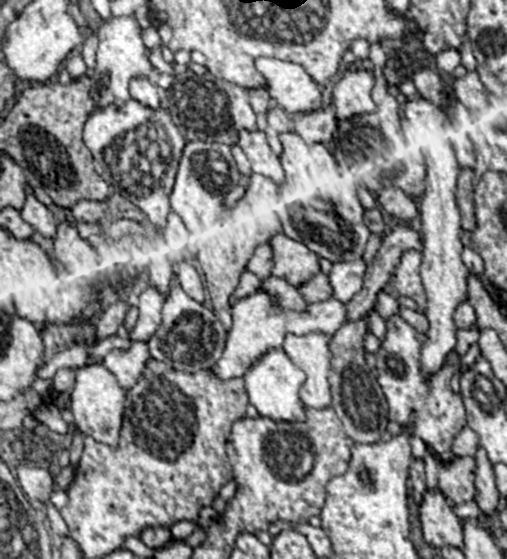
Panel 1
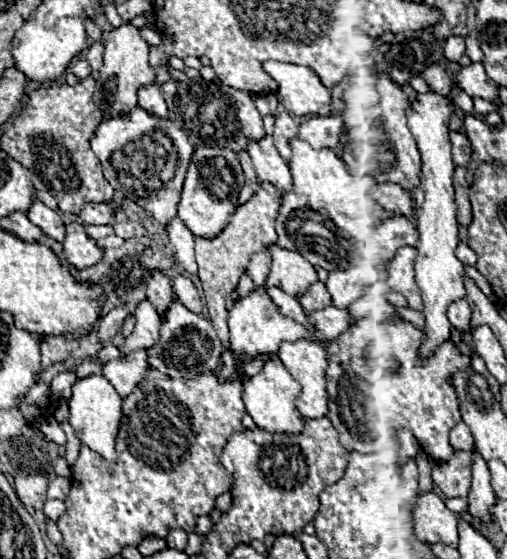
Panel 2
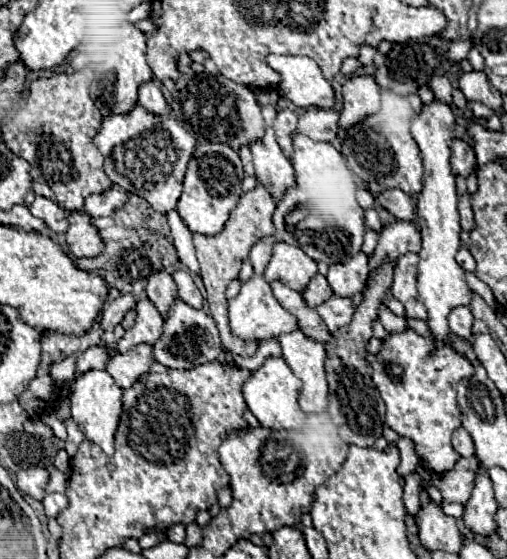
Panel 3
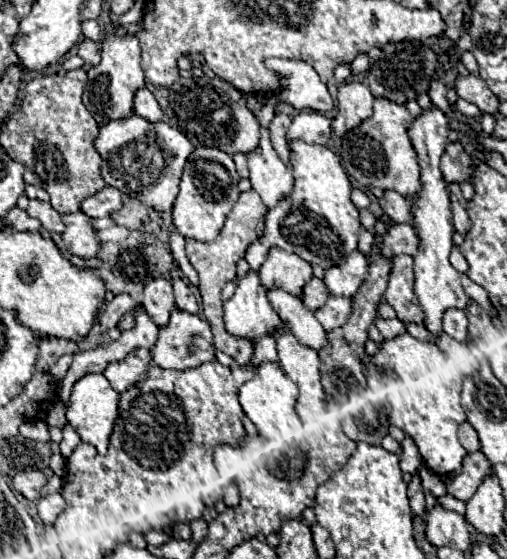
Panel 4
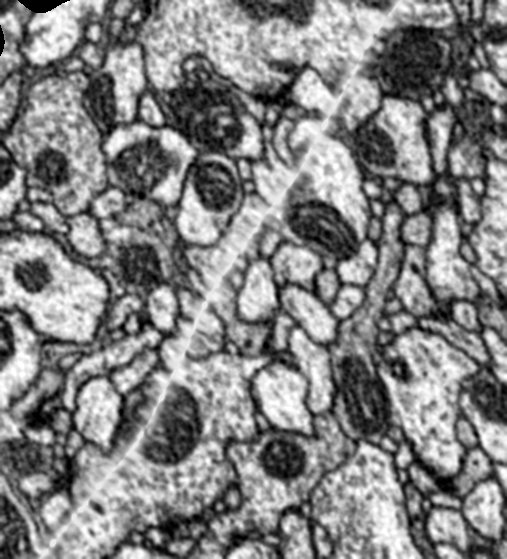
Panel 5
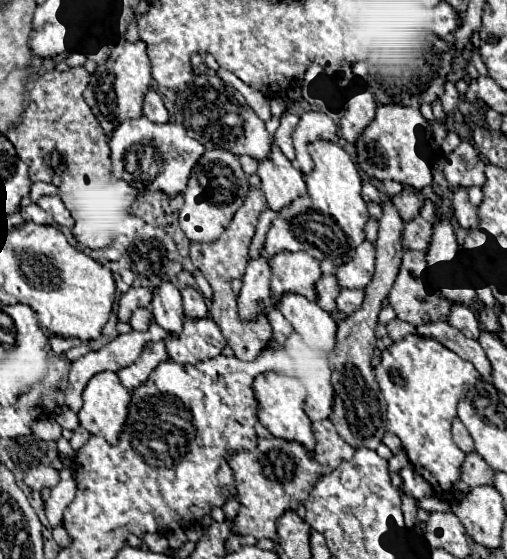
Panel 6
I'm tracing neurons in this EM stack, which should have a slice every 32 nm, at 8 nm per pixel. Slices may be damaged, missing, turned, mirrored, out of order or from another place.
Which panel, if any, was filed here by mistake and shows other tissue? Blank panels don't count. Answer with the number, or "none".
none

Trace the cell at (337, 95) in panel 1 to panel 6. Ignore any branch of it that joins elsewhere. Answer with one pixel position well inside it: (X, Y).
(361, 103)

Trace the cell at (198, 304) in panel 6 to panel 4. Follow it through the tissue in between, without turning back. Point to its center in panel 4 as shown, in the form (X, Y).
(185, 299)

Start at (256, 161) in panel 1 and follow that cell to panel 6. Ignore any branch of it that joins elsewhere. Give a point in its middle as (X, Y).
(282, 183)

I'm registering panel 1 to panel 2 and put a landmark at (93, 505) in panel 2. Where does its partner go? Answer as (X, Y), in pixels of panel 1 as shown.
(97, 496)

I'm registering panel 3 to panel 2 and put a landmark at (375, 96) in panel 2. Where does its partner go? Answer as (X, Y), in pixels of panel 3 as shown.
(379, 102)

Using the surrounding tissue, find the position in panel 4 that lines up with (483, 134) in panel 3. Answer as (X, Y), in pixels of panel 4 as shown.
(477, 137)

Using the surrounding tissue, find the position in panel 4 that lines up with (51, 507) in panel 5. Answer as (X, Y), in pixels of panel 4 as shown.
(48, 505)

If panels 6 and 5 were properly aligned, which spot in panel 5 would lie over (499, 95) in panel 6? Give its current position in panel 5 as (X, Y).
(503, 90)

